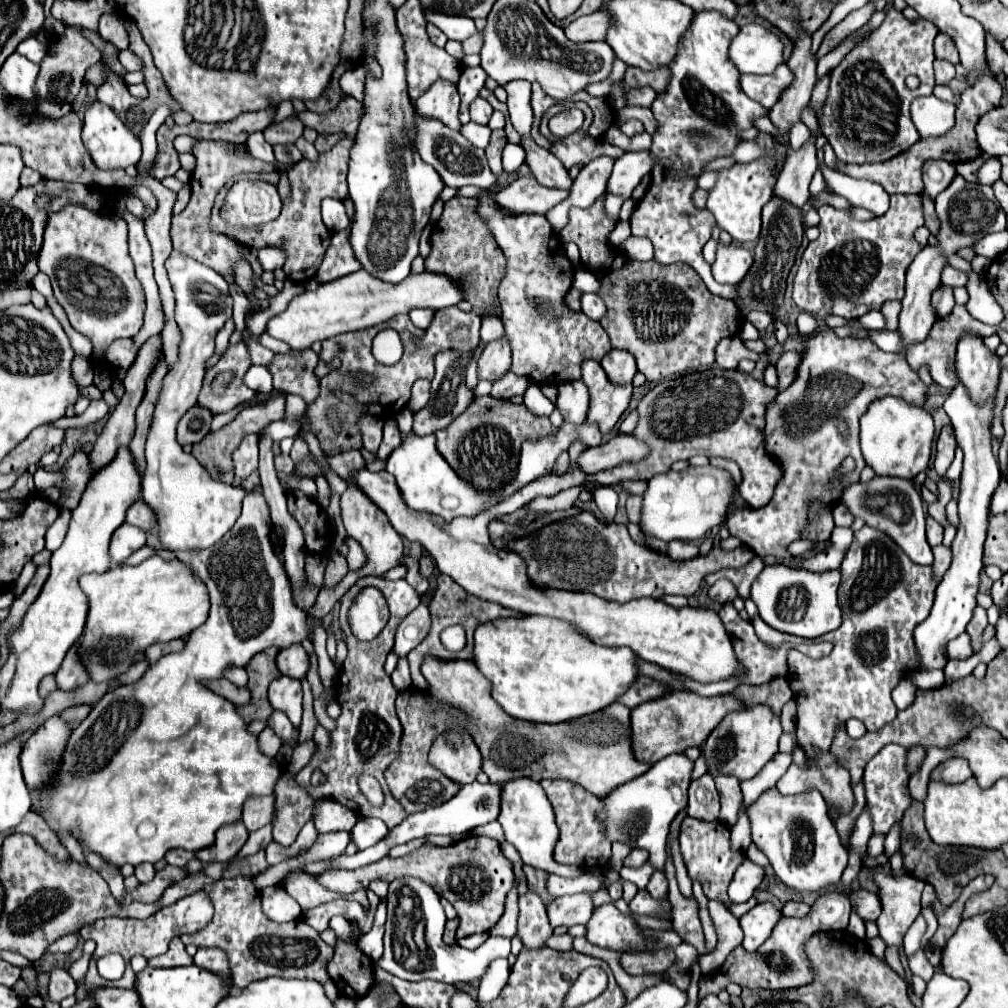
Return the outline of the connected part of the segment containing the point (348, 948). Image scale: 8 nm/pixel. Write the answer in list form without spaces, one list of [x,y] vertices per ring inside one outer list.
[[[353,926],[353,944],[345,944],[339,940],[335,946],[335,956],[327,966],[329,976],[333,978],[337,988],[345,990],[345,994],[351,996],[357,996],[355,992],[365,996],[375,982],[373,962],[357,946],[359,936],[361,936],[359,930]]]

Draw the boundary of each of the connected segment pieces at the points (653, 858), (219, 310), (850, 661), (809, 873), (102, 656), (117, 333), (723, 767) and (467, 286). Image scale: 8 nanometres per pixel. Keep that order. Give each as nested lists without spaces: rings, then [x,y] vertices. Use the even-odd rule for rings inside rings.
[[[669,754],[667,758],[661,758],[655,762],[645,774],[639,778],[625,782],[623,786],[617,786],[607,798],[601,798],[603,812],[597,814],[599,822],[605,828],[605,838],[609,842],[627,842],[629,834],[625,832],[625,824],[633,816],[643,818],[643,830],[637,836],[637,848],[643,848],[649,852],[649,862],[657,866],[658,871],[663,871],[665,866],[665,840],[669,834],[669,824],[677,816],[679,810],[687,806],[687,788],[689,788],[689,776],[693,770],[693,762],[685,754]]]
[[[173,250],[165,262],[169,280],[175,292],[175,322],[181,328],[183,342],[179,352],[179,362],[167,372],[163,380],[163,390],[153,414],[153,424],[149,430],[145,446],[145,476],[143,476],[143,500],[159,516],[159,538],[167,550],[193,550],[207,548],[219,542],[235,524],[241,510],[241,500],[245,490],[213,480],[207,470],[191,456],[185,454],[175,440],[175,428],[179,418],[197,404],[205,374],[205,358],[213,356],[215,336],[225,326],[233,314],[233,298],[229,294],[229,284],[221,274],[209,266],[199,264],[193,258]]]
[[[863,526],[859,532],[855,532],[853,544],[841,564],[841,574],[843,574],[843,578],[841,578],[843,582],[839,586],[839,594],[857,594],[857,596],[841,600],[843,624],[837,630],[819,638],[819,640],[827,640],[827,642],[789,644],[789,642],[801,642],[801,638],[773,630],[759,616],[755,616],[751,622],[745,622],[737,614],[737,610],[733,608],[731,602],[723,604],[719,610],[719,616],[731,636],[735,654],[737,654],[739,662],[747,668],[745,684],[765,684],[765,682],[773,680],[775,676],[783,676],[783,674],[787,674],[787,664],[789,664],[789,684],[791,684],[791,690],[795,692],[795,698],[799,704],[799,708],[797,708],[797,740],[799,740],[799,746],[805,750],[817,750],[817,748],[827,750],[831,746],[833,734],[837,730],[835,726],[843,724],[849,718],[859,718],[867,726],[869,732],[875,732],[881,726],[895,720],[897,706],[893,704],[891,692],[899,684],[901,677],[905,676],[907,672],[911,672],[915,666],[919,666],[915,642],[913,642],[913,630],[919,622],[923,622],[927,618],[927,614],[933,606],[933,594],[937,588],[931,566],[913,564],[909,560],[909,556],[903,550],[899,550],[899,546],[889,536],[885,536],[883,532],[869,528],[869,526]],[[793,648],[797,648],[799,652],[803,652],[811,658],[824,656],[825,658],[809,660]]]
[[[777,788],[765,790],[745,808],[751,822],[751,842],[769,858],[777,878],[799,892],[821,892],[835,886],[847,866],[847,848],[843,846],[833,820],[817,814],[817,792],[783,796]]]
[[[151,556],[139,566],[113,566],[103,574],[85,574],[81,576],[79,584],[89,598],[89,616],[83,630],[79,656],[95,682],[105,682],[123,674],[133,664],[133,656],[151,644],[185,638],[199,624],[203,624],[209,614],[207,586],[203,586],[203,580],[195,578],[195,572],[181,560],[165,562],[159,556]]]
[[[73,204],[51,214],[39,254],[39,270],[51,278],[71,326],[93,342],[95,364],[105,360],[105,350],[115,338],[135,338],[141,330],[145,296],[127,250],[127,222],[123,218],[101,218]]]
[[[767,706],[743,708],[741,712],[727,714],[727,718],[723,718],[723,722],[709,734],[705,742],[703,756],[707,762],[707,774],[711,774],[713,778],[717,774],[727,774],[735,776],[739,782],[755,778],[777,752],[777,740],[781,734],[783,728],[779,716],[775,716]]]
[[[455,196],[445,202],[445,210],[431,232],[431,252],[425,260],[425,270],[435,274],[447,274],[467,294],[467,302],[473,308],[483,310],[481,316],[485,318],[491,316],[487,312],[489,308],[499,308],[497,288],[501,278],[505,276],[507,260],[497,246],[493,234],[489,232],[487,224],[481,222],[483,218],[477,212],[477,204],[477,198],[463,196]]]

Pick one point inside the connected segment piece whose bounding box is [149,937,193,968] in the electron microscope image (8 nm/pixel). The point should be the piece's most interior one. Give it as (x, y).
(176, 955)

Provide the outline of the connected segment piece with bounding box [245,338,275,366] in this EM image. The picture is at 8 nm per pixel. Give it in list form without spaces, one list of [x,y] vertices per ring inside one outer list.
[[[247,338],[245,342],[247,342],[247,346],[249,346],[249,352],[251,352],[251,362],[253,362],[253,364],[267,366],[267,364],[271,362],[271,358],[275,356],[271,350],[263,348],[263,346],[261,346],[257,340],[253,340],[253,338]]]

